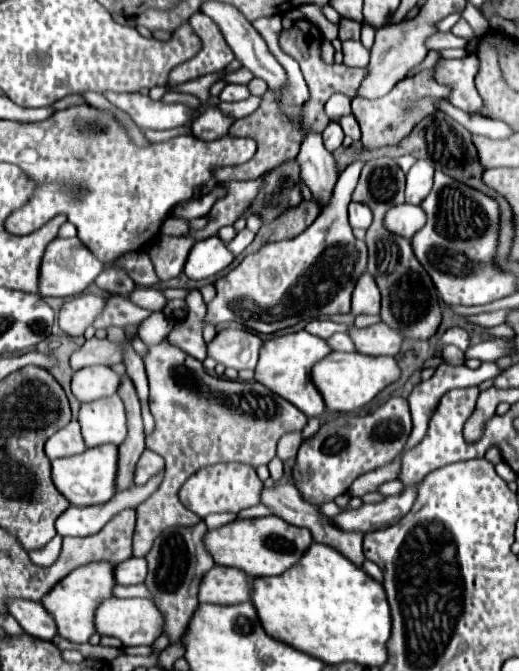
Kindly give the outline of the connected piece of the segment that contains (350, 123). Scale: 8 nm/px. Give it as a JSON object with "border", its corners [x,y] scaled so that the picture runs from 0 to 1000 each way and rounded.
{"border":[[[680,170],[653,176],[653,185],[657,185],[665,203],[676,203],[680,212],[692,212],[692,206],[696,206],[696,194],[692,194],[692,185],[688,185],[688,179],[684,179]]]}

